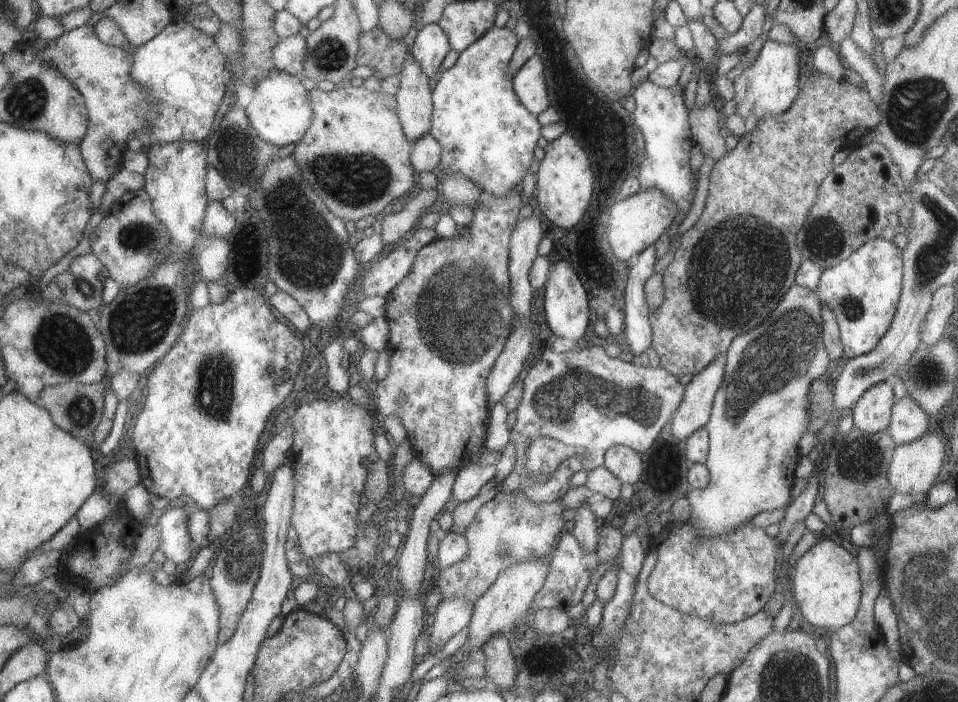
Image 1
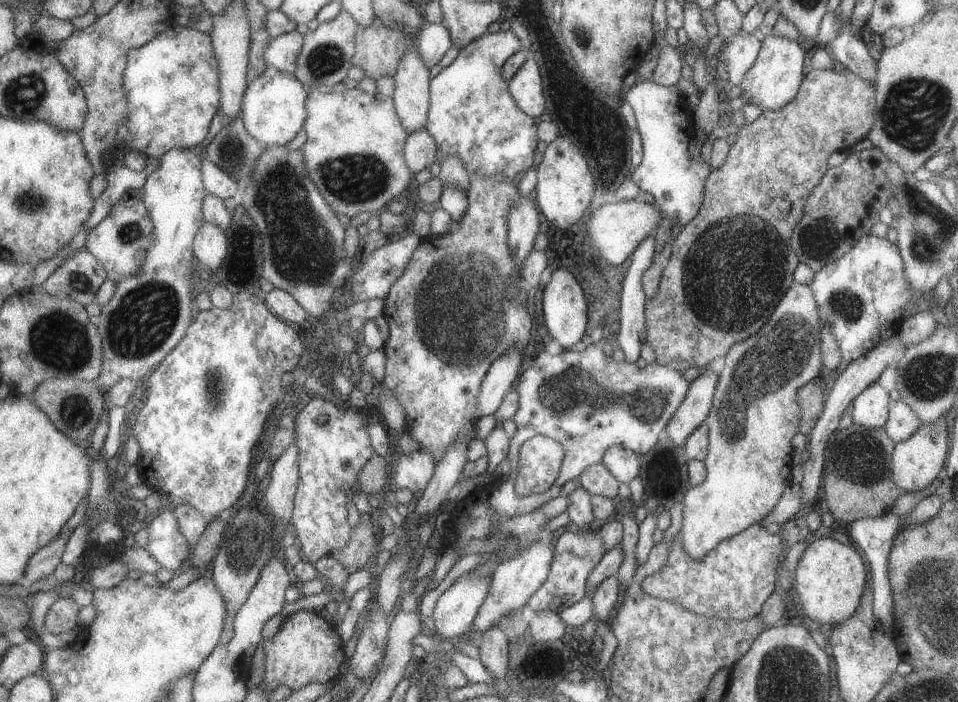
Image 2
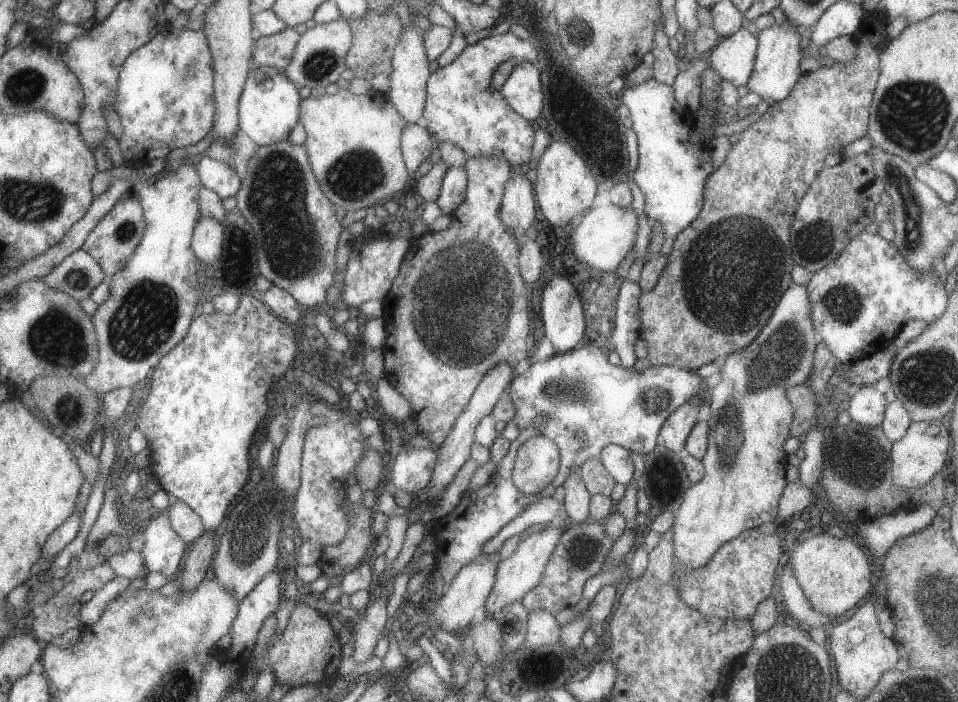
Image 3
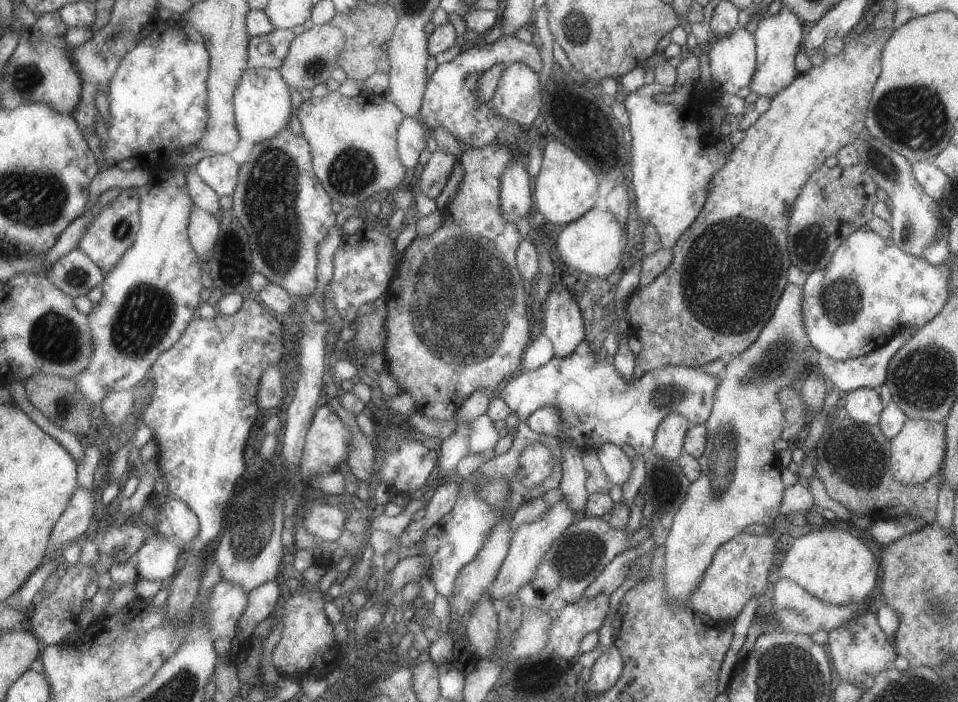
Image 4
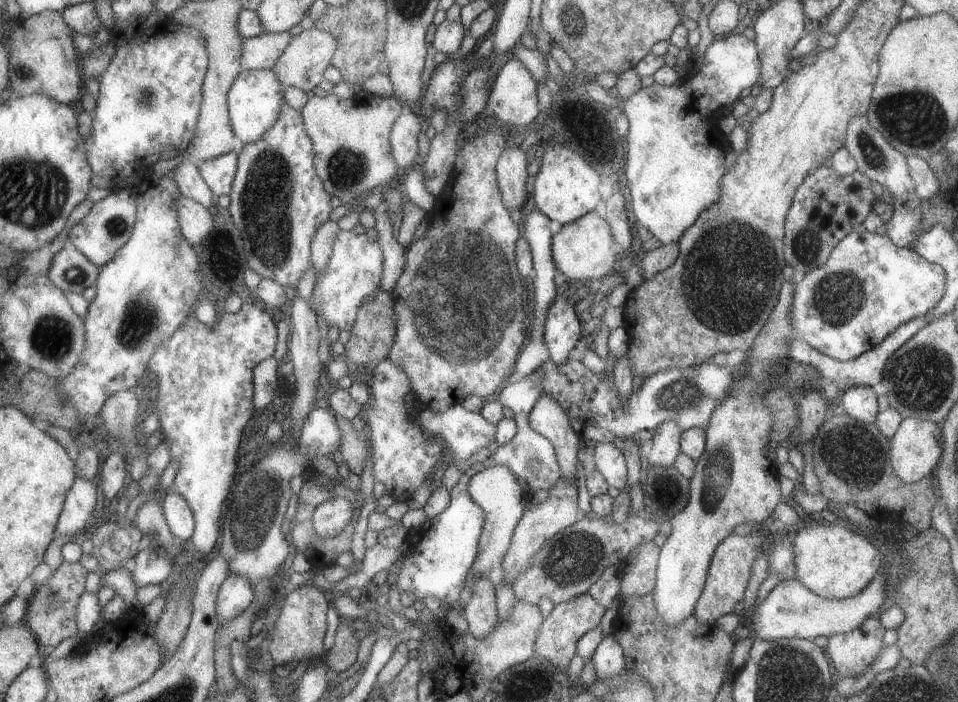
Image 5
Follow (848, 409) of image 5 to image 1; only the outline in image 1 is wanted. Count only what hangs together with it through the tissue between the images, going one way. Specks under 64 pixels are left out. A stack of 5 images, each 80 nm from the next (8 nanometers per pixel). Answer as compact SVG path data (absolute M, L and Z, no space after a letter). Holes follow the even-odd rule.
M885 381L870 386L854 402L852 421L864 433L886 431L890 423L891 407L895 402L892 387Z

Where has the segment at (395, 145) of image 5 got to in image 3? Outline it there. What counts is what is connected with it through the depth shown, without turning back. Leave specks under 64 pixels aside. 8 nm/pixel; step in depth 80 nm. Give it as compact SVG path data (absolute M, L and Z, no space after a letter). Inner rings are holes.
M407 125L402 136L402 151L406 160L407 170L413 172L419 168L423 160L429 159L431 149L436 145L433 136L422 125Z

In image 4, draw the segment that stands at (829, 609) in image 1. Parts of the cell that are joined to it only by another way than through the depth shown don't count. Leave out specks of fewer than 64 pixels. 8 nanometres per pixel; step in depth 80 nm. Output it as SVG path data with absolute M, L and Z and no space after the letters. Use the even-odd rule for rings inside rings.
M830 525L825 529L814 530L796 538L791 548L782 554L782 557L776 563L771 580L773 582L781 577L787 577L796 582L803 590L806 590L811 596L829 605L846 605L849 603L859 603L875 588L877 582L877 564L875 556L869 551L869 548L860 542L855 536L845 530L834 529Z

